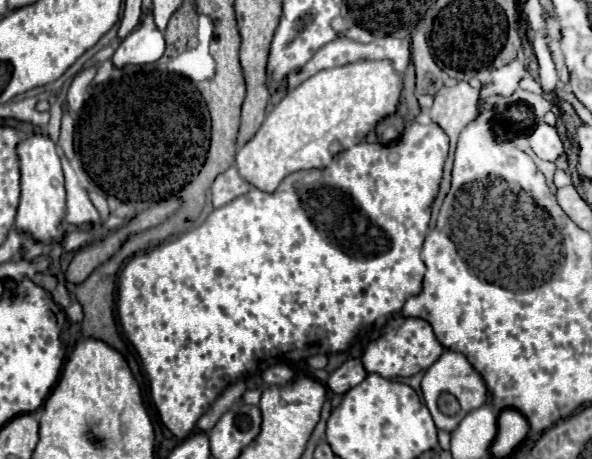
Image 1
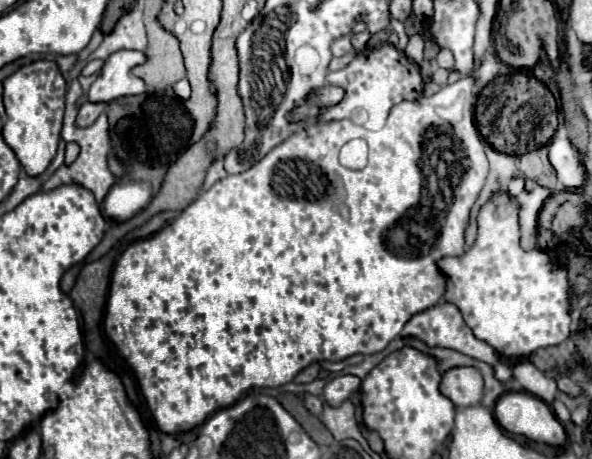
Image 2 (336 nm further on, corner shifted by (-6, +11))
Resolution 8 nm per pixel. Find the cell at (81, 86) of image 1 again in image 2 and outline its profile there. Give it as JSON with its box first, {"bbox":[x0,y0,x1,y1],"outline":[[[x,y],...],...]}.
{"bbox":[76,103,104,127],"outline":[[[84,103],[82,107],[80,107],[80,111],[78,111],[78,117],[76,117],[76,125],[78,127],[88,127],[88,125],[92,125],[96,119],[98,119],[98,115],[104,111],[104,103]]]}

